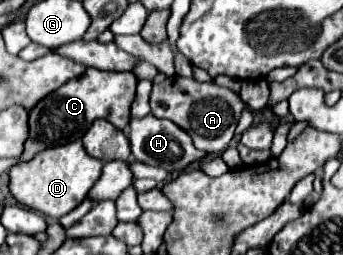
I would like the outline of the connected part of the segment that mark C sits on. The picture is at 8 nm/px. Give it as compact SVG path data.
M88 67L84 75L64 83L30 111L30 135L20 159L30 161L36 153L48 147L78 141L80 131L84 135L94 119L106 119L118 129L124 129L130 121L130 105L136 97L136 83L138 79L130 71L102 71Z

